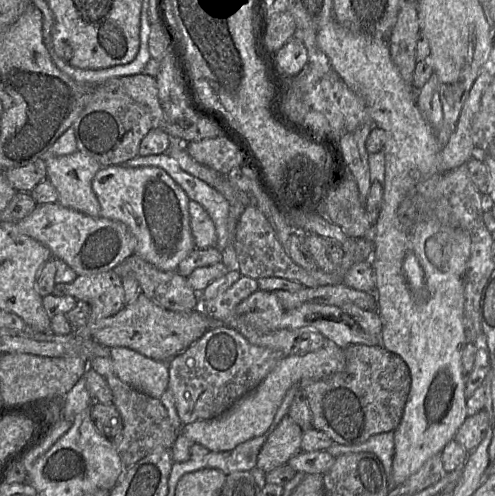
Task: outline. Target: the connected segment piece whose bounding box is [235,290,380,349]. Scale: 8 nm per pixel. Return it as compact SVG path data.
M257 290L235 308L236 316L251 329L259 333L272 333L283 329L310 328L323 335L328 343L344 349L349 345L380 345L380 337L365 333L361 327L339 307L304 303L295 309L286 309L274 292Z

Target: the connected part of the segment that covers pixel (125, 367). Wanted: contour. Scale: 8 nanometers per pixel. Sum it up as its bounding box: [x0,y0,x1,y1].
[110,348,169,399]

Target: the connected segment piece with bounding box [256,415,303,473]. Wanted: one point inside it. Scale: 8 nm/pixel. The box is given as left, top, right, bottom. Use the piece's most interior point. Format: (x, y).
(284, 442)

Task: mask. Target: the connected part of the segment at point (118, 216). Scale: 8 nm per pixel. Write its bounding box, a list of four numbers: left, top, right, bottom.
[92,165,195,271]

